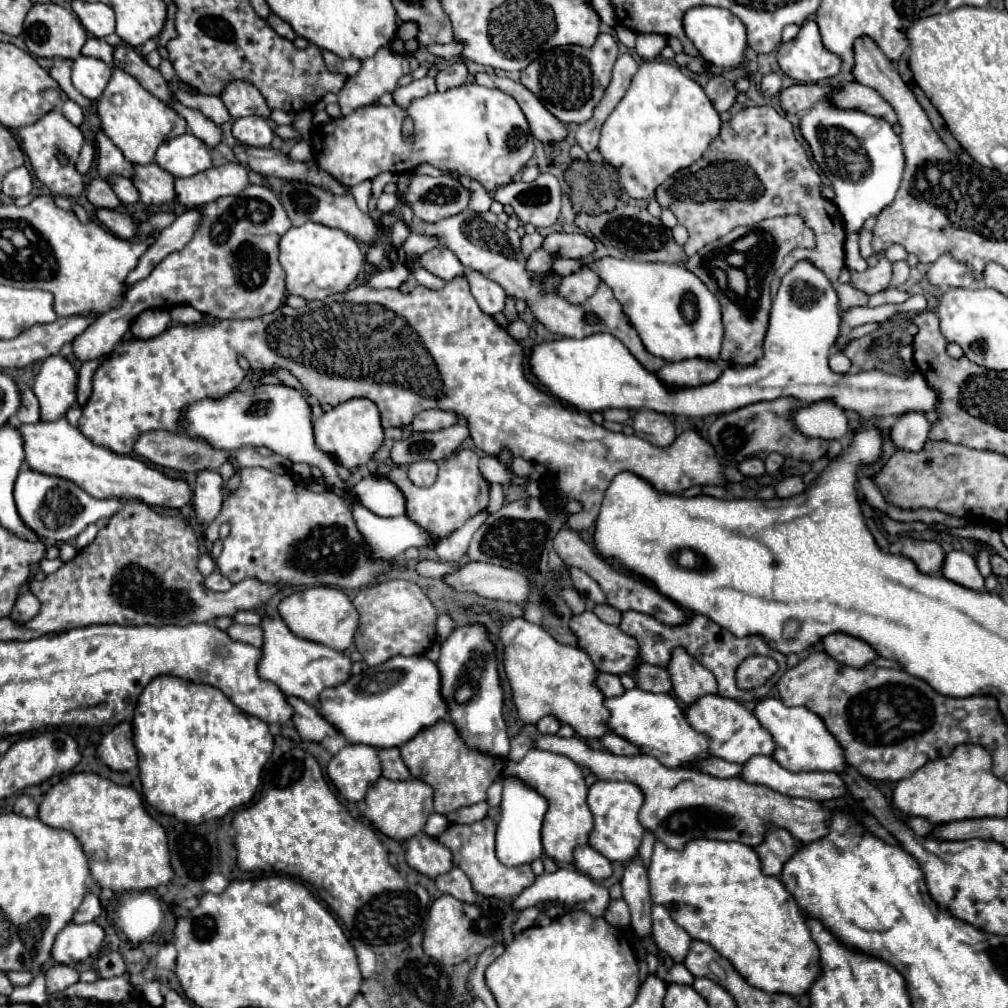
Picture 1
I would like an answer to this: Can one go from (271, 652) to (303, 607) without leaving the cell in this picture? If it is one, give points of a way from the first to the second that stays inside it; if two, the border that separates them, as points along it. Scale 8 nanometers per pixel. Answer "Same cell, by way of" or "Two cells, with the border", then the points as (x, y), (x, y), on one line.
Two cells, with the border (276, 615), (279, 615), (284, 620), (284, 623), (286, 623), (288, 629), (294, 635), (325, 645)

